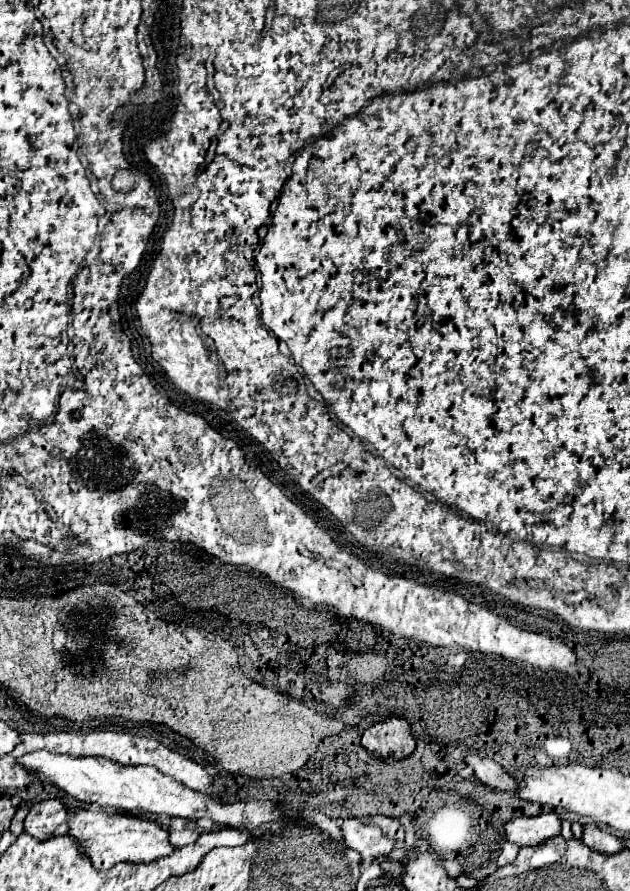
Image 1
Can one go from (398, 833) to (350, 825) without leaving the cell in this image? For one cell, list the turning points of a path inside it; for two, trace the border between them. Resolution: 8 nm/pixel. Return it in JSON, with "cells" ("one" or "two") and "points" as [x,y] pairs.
{"cells":"two","points":[[367,816],[368,823],[372,823],[372,825],[381,828],[382,833],[385,833],[389,838],[392,838],[394,841]]}

